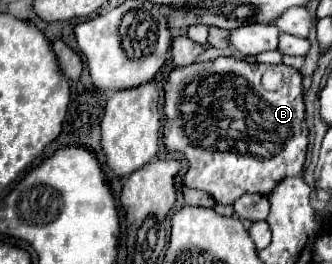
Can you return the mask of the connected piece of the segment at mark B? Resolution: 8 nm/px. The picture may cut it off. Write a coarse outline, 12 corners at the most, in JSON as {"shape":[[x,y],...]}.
{"shape":[[176,67],[164,145],[184,185],[234,205],[304,177],[302,75]]}

